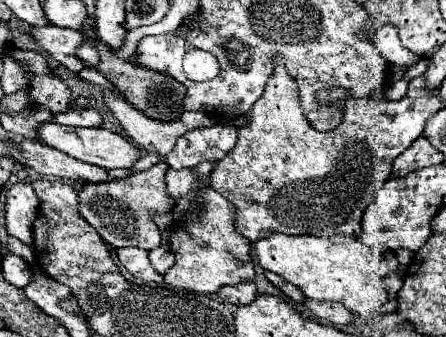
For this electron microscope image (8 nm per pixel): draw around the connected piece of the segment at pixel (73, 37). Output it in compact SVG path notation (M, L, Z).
M45 25L45 27L33 27L31 35L45 51L51 53L53 59L57 59L67 69L77 73L85 67L85 63L81 59L77 59L77 55L75 55L77 47L87 39L81 31Z

